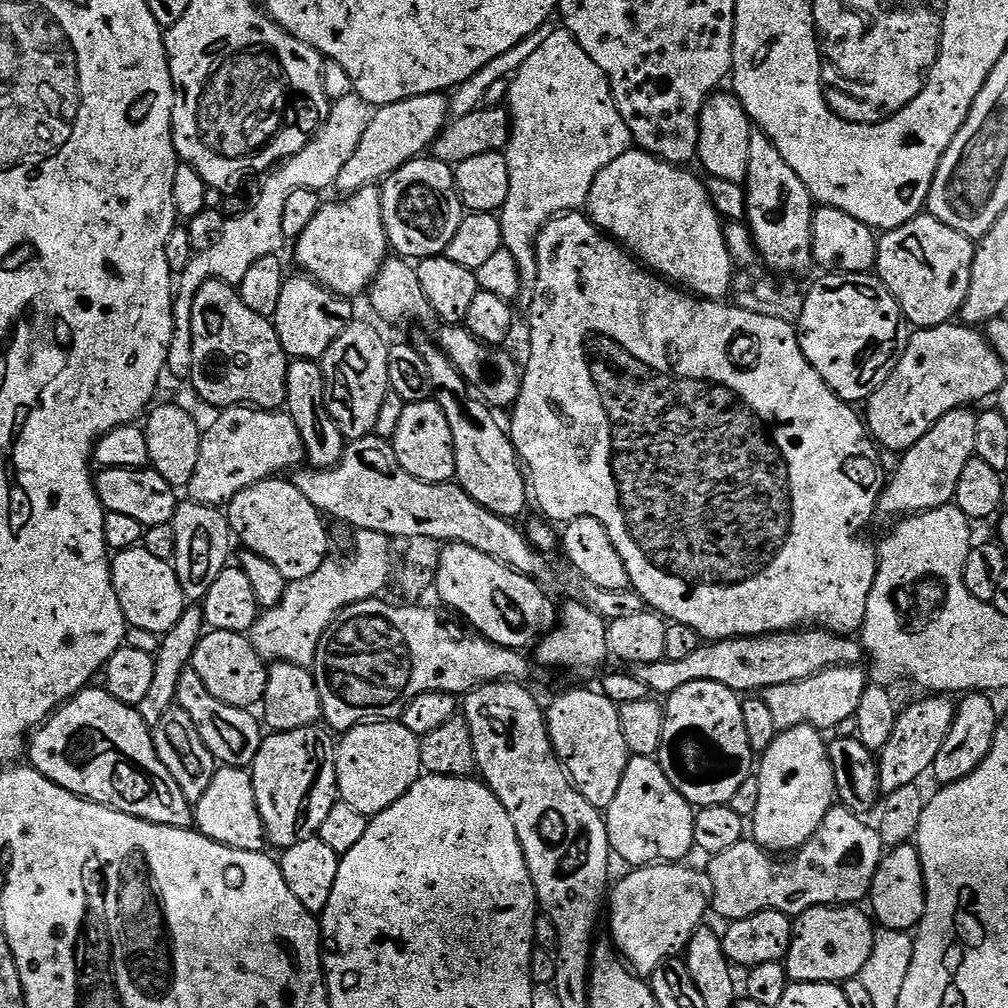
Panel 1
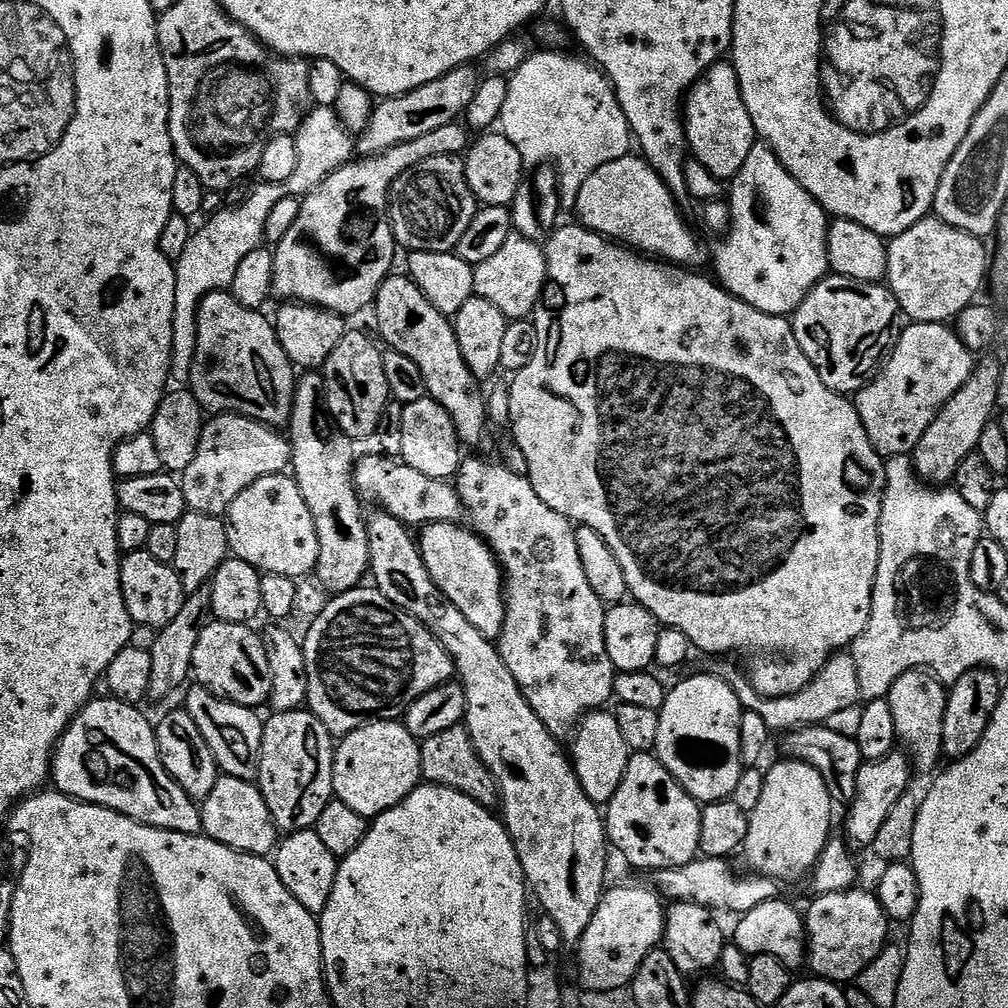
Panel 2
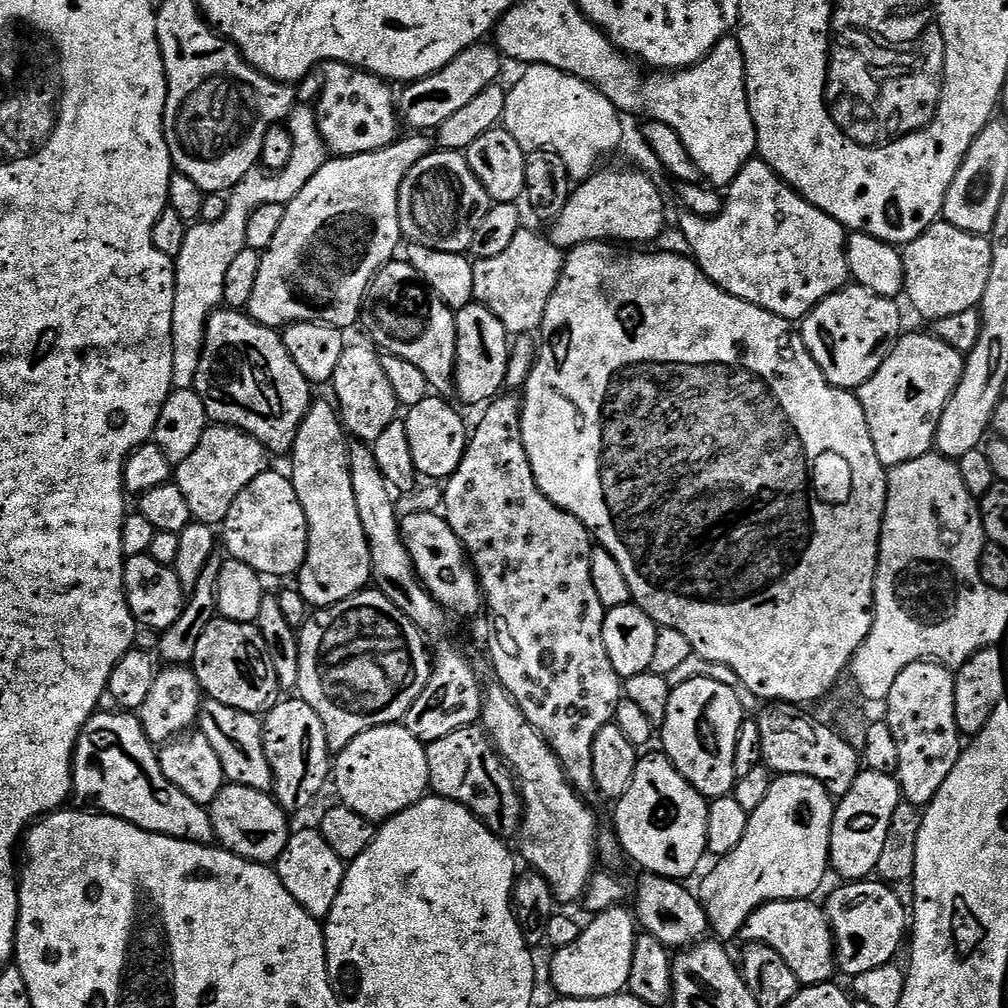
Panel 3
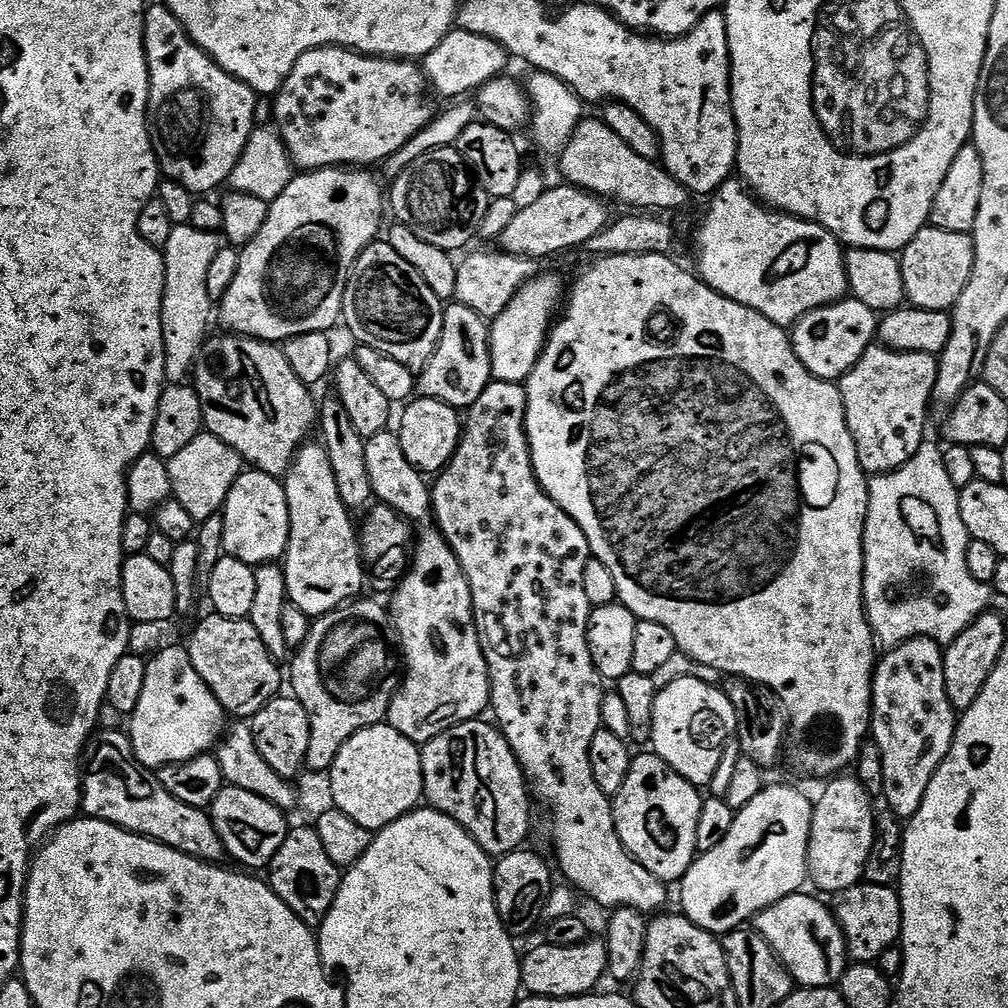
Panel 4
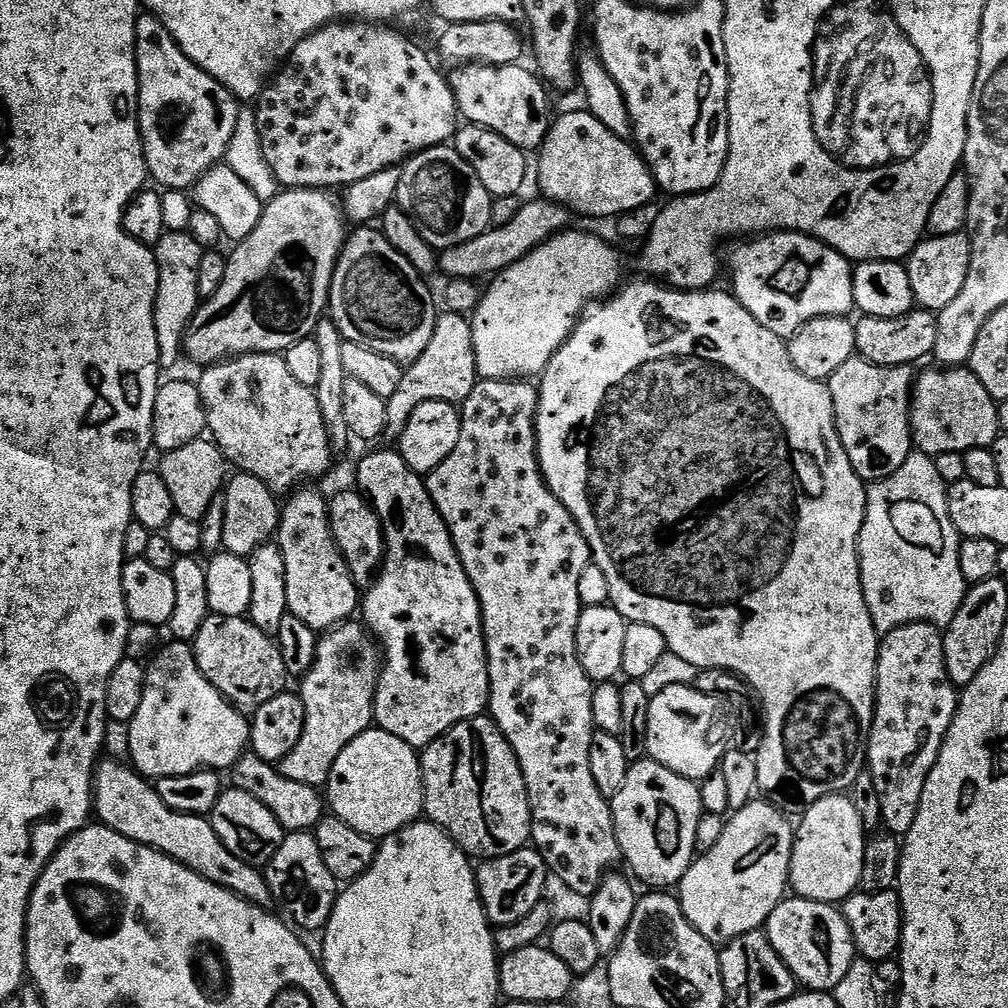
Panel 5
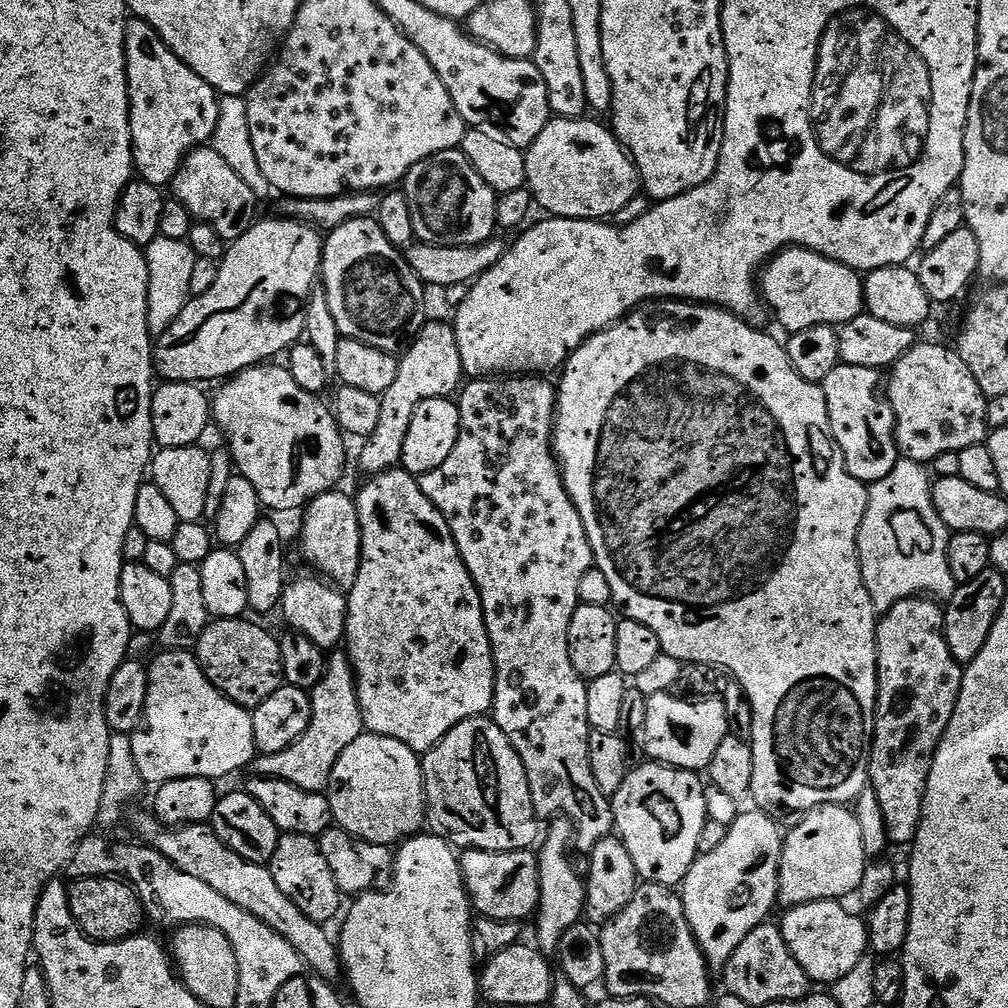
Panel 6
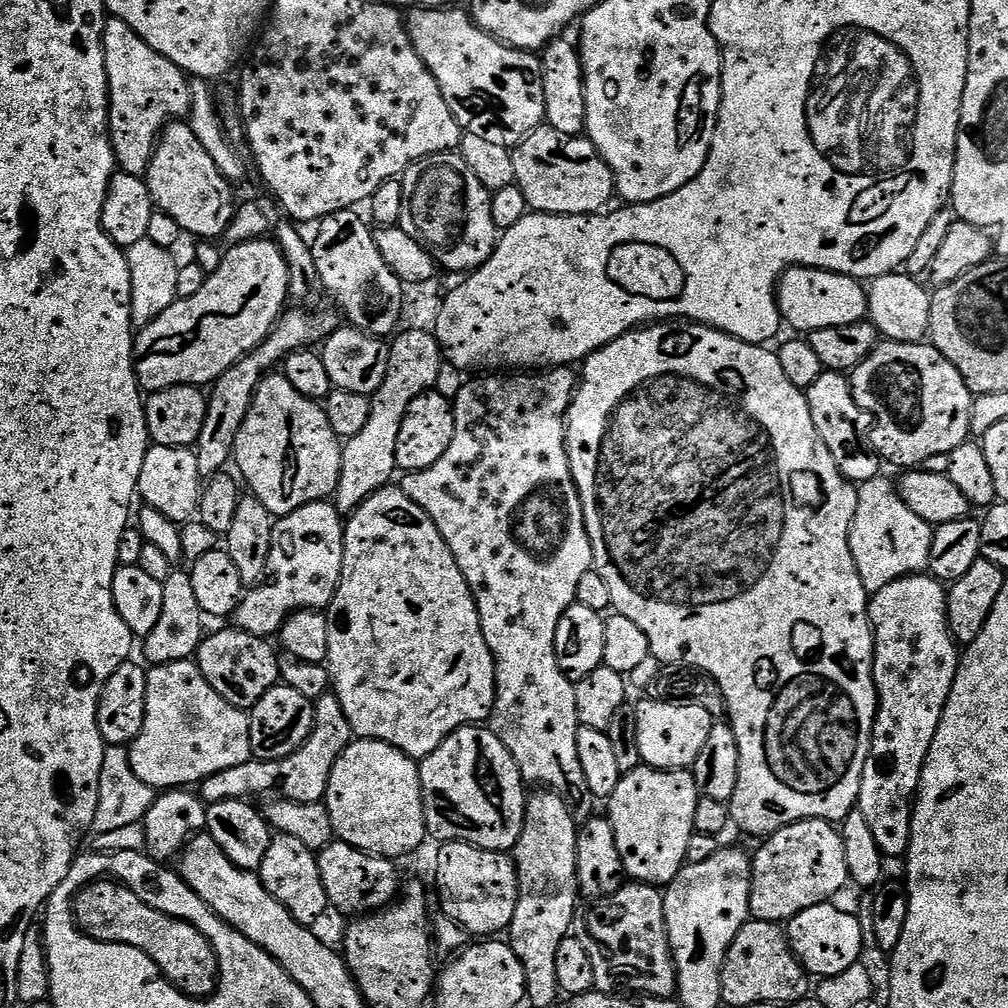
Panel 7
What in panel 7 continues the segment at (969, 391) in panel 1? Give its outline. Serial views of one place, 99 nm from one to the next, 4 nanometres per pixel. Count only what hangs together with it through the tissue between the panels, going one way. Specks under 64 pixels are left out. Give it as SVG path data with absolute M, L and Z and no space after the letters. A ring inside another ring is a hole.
M825 370L806 390L808 405L812 410L814 426L830 450L832 461L840 467L840 473L853 482L873 480L881 475L882 457L873 449L870 439L870 417L861 408L852 393L849 377L842 372Z

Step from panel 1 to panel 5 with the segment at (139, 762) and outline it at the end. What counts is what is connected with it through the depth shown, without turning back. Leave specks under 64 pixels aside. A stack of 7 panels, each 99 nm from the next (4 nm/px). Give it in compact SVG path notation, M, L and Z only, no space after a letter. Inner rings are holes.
M104 758L96 766L94 812L99 823L134 842L157 848L190 870L202 874L202 878L229 888L252 904L268 906L273 903L267 875L257 865L242 862L242 858L230 854L222 838L218 838L211 819L170 810L170 806L162 802L155 787L145 777L127 763L124 765L119 762L116 758Z

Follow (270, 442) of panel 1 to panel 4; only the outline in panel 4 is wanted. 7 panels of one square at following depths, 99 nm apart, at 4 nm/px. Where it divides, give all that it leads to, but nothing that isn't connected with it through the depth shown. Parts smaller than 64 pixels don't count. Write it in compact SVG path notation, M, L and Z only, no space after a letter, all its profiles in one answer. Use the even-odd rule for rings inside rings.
M207 430L201 431L200 435L194 438L194 442L190 442L190 446L184 447L179 454L174 454L174 458L170 458L166 463L172 496L182 502L182 507L188 511L190 518L198 522L221 515L234 482L238 482L241 472L246 468L244 459L234 449L226 446L222 438L213 436Z

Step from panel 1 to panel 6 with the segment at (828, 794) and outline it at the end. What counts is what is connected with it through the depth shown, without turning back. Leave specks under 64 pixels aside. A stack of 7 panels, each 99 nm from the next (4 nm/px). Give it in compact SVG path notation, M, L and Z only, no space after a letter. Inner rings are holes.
M759 810L741 811L736 821L727 828L725 838L710 854L697 855L696 861L690 866L682 885L682 899L684 913L688 925L696 936L697 942L705 960L713 969L723 969L724 963L738 950L738 942L750 934L758 925L765 923L772 912L772 907L777 907L778 878L780 877L780 855L784 849L782 828L773 817Z

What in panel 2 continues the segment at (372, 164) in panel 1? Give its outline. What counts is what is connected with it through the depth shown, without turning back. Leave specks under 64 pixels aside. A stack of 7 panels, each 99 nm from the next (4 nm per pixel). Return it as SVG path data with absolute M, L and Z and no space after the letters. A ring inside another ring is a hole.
M472 66L455 68L450 74L442 74L442 78L434 78L434 82L426 82L426 86L418 86L418 90L410 90L404 96L381 99L373 107L366 130L359 133L355 151L364 158L381 156L402 142L414 142L414 138L422 138L422 134L457 123L467 113L470 102L474 102L474 94L480 89L481 77L476 76L474 69Z

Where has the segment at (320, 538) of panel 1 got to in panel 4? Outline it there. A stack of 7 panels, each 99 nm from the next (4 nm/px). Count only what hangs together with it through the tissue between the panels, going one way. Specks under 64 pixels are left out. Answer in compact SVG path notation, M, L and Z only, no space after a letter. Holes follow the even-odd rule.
M245 470L241 472L238 482L230 490L222 509L224 517L224 555L238 558L238 562L246 562L253 566L274 564L283 561L284 551L290 542L290 506L286 502L286 490L277 477Z

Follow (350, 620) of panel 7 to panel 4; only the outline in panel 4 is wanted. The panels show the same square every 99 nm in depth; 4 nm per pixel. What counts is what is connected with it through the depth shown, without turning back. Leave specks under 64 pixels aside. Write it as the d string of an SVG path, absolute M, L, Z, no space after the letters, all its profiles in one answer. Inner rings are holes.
M385 430L367 437L364 449L366 470L370 470L373 497L379 503L400 513L418 529L418 535L414 540L416 561L413 564L411 561L406 575L395 585L396 593L392 596L392 604L390 603L392 621L396 624L396 635L400 642L402 664L406 671L403 673L400 689L390 702L386 723L394 730L398 730L398 734L423 746L438 734L462 722L483 717L492 699L492 679L484 657L482 637L476 629L476 612L472 608L472 591L468 579L454 550L444 541L444 536L434 523L432 489L429 481L424 481L427 479L419 470L410 466L406 454L402 454L400 437L395 431Z

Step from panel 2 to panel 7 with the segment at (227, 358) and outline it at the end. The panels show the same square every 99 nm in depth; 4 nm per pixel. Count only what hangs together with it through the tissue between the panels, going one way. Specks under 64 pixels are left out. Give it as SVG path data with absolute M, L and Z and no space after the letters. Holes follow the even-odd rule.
M269 374L260 381L256 395L252 397L252 405L240 428L240 437L236 440L234 453L235 463L240 463L239 475L244 475L243 483L249 484L251 495L270 510L274 518L289 516L307 504L315 504L317 500L328 500L340 484L344 449L341 437L337 436L330 422L327 411L317 401L306 398L294 390L287 378L282 374Z

